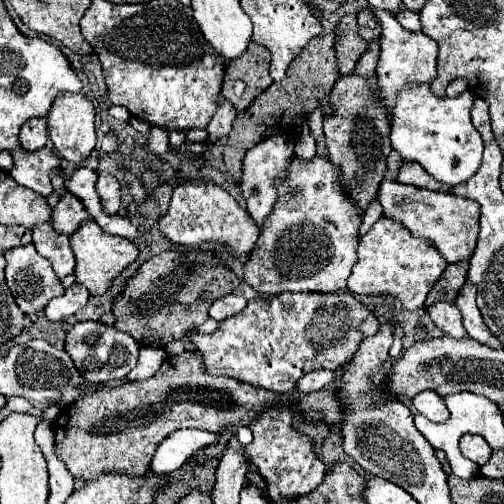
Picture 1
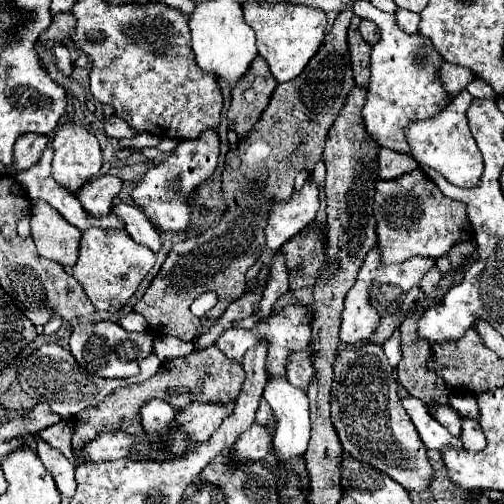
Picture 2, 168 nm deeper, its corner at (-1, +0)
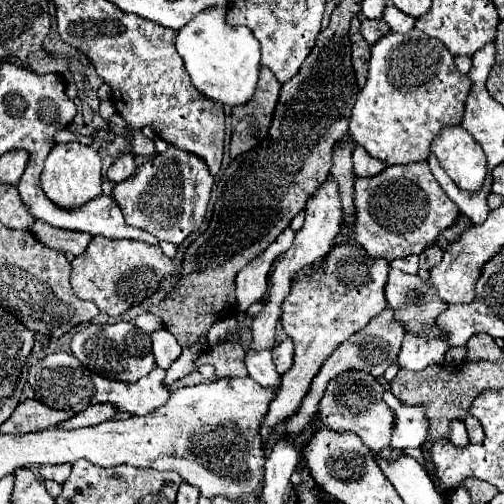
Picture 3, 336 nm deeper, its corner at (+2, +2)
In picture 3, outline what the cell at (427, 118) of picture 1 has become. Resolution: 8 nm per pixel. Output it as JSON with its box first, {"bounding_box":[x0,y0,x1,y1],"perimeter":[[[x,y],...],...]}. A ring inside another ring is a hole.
{"bounding_box":[430,125,486,191],"perimeter":[[[460,125],[442,127],[440,135],[430,145],[430,153],[460,189],[478,191],[482,187],[486,175],[484,151]]]}

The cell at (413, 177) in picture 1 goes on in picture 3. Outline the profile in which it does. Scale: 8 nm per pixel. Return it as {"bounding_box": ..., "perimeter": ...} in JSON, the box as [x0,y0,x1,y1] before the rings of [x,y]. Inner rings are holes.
{"bounding_box":[352,147,386,177],"perimeter":[[[364,147],[354,149],[352,163],[354,163],[356,177],[374,177],[386,169],[386,163],[382,163],[382,159],[374,159],[372,155],[368,155],[368,151]]]}

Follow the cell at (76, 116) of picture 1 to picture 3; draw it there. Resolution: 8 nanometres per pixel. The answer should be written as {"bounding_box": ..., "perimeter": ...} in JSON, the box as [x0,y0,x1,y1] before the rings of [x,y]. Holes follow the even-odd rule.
{"bounding_box":[42,139,102,207],"perimeter":[[[96,139],[92,145],[82,145],[78,141],[72,141],[72,143],[58,143],[50,151],[44,171],[42,171],[42,189],[52,203],[56,203],[60,207],[78,207],[102,193],[100,146],[100,139]]]}

